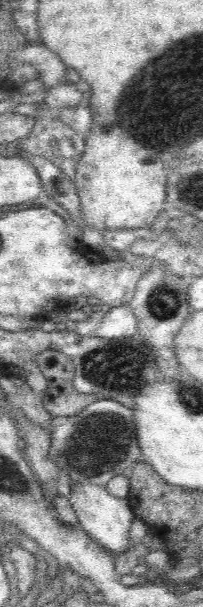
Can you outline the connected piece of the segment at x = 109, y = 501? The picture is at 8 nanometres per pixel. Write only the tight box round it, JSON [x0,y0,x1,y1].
[68,485,135,555]

